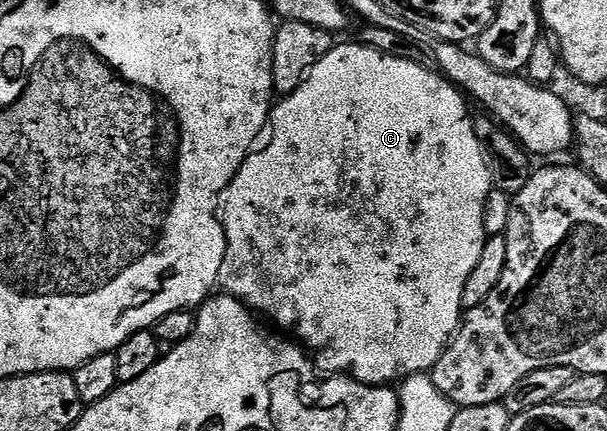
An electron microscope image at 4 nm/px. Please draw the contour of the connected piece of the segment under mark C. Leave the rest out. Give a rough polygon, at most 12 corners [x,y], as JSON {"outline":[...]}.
{"outline":[[339,43],[220,197],[218,288],[429,373],[488,239],[467,97]]}

